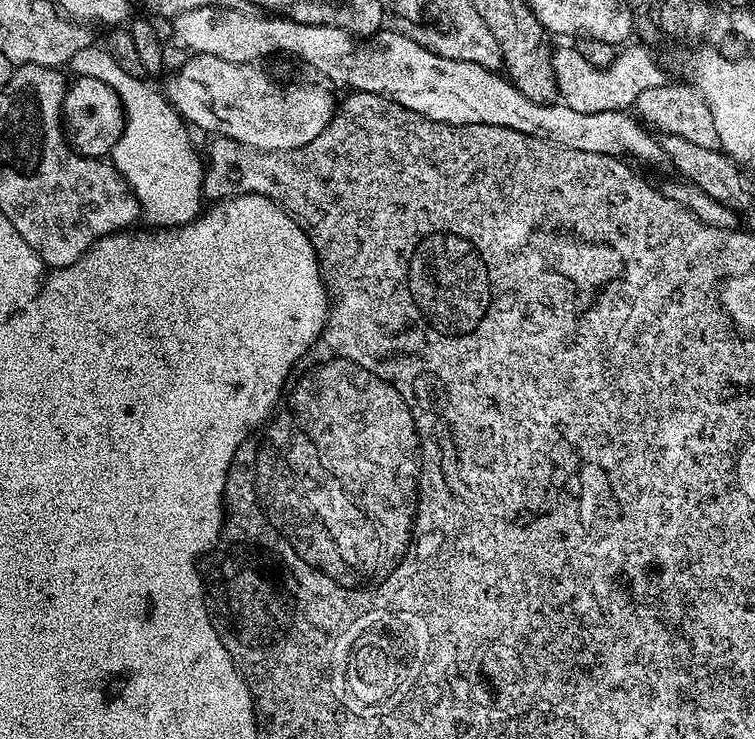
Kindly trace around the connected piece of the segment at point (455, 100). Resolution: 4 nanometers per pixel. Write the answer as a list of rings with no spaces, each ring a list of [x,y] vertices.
[[[199,8],[171,17],[170,24],[177,42],[189,48],[189,53],[198,56],[210,54],[235,64],[264,62],[260,60],[276,56],[279,52],[284,56],[297,56],[318,75],[325,76],[320,78],[329,85],[337,84],[352,92],[386,96],[398,102],[401,109],[417,112],[441,126],[506,126],[570,150],[586,150],[590,154],[607,156],[634,156],[650,164],[665,163],[659,139],[627,111],[578,114],[578,110],[570,110],[570,106],[563,102],[530,102],[530,98],[526,98],[526,94],[518,91],[512,81],[499,71],[483,68],[474,62],[442,58],[431,52],[427,43],[420,41],[419,44],[404,32],[381,30],[374,36],[357,38],[334,24],[303,24],[280,14],[252,15],[251,11],[239,12],[229,8]]]

